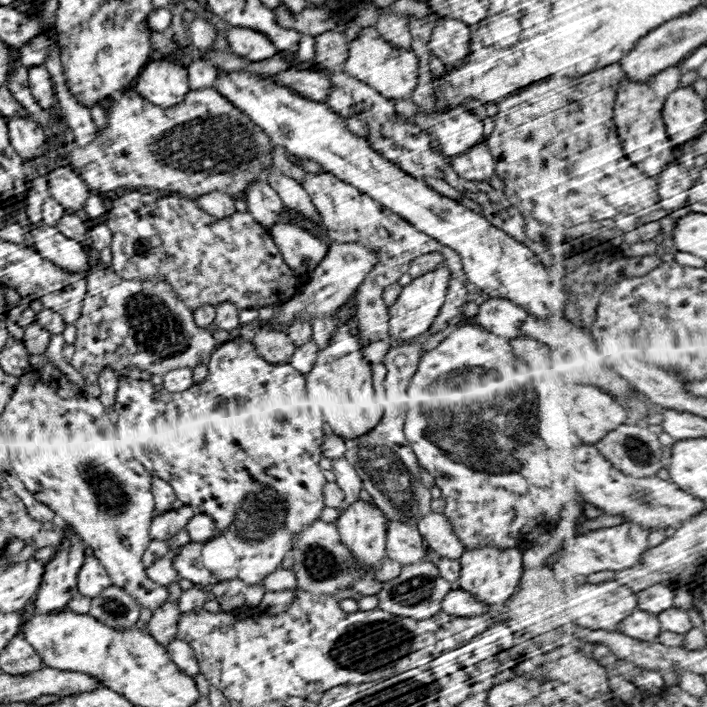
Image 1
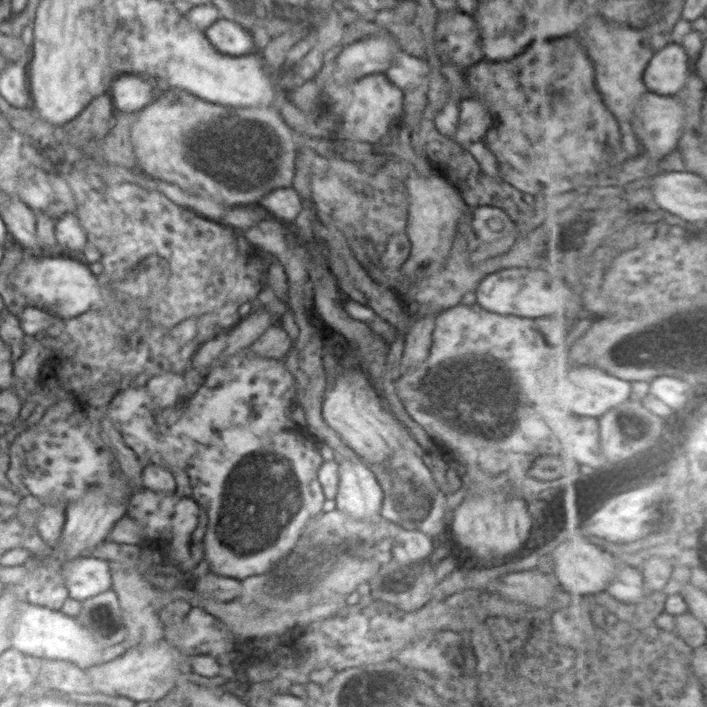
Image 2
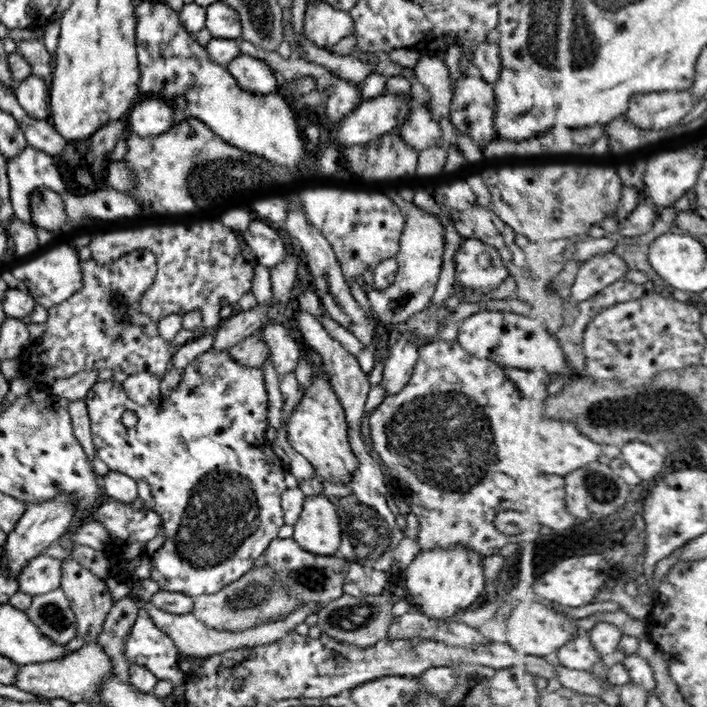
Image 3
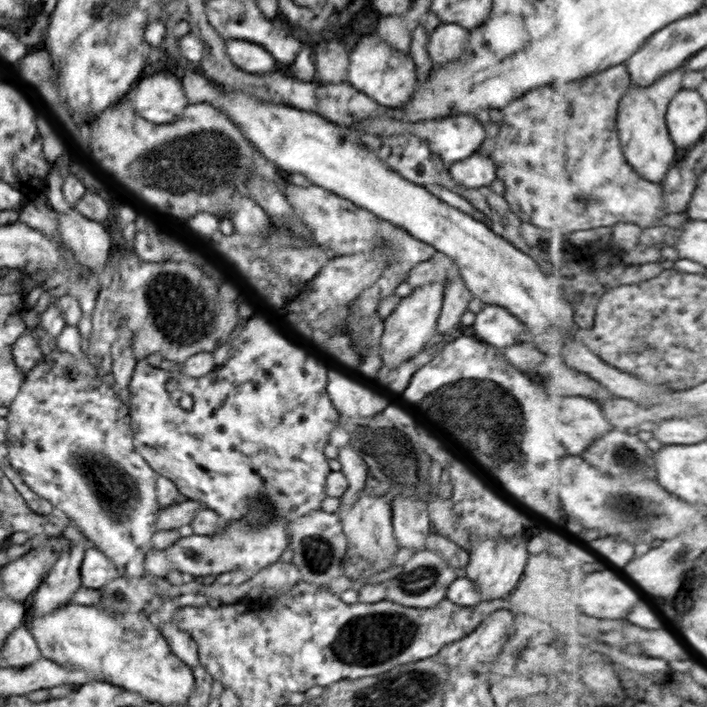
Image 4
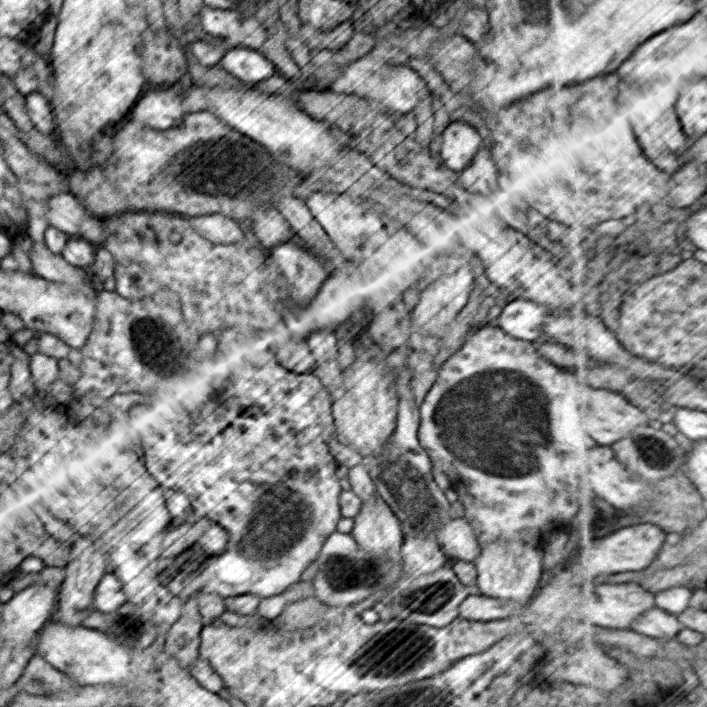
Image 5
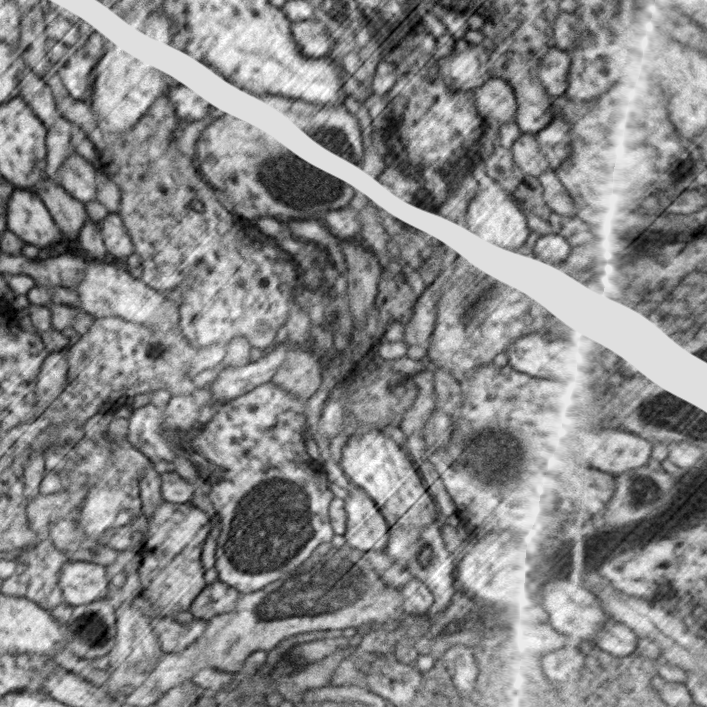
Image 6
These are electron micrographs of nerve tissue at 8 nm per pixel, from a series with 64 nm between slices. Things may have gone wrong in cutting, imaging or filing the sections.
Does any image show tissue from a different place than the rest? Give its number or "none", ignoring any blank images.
none

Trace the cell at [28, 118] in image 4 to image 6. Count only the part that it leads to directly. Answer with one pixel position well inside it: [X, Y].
[16, 138]

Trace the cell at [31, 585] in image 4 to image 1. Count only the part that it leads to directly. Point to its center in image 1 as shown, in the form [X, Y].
[10, 590]

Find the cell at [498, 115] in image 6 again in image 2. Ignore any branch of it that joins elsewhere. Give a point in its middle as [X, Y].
[407, 73]

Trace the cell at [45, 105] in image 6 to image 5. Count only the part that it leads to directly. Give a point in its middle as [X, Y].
[19, 158]

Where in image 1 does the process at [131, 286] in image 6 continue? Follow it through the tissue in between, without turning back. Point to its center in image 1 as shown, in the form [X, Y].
[14, 266]

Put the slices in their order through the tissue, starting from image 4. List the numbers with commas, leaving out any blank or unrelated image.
4, 1, 5, 3, 2, 6

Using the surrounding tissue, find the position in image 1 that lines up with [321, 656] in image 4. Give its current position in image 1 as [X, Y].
[321, 662]

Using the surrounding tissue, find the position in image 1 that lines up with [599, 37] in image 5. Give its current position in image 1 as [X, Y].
[601, 28]

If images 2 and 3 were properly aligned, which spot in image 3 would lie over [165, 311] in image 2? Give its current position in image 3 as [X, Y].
[146, 308]

